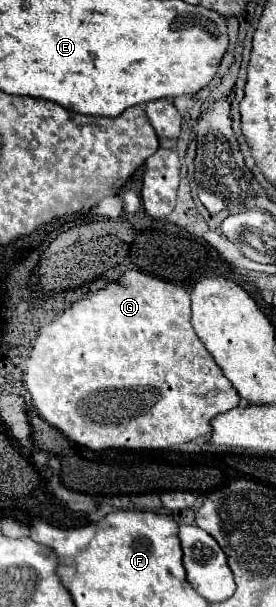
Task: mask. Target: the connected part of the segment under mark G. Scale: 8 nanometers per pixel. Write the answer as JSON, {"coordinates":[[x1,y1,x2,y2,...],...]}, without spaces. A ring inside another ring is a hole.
{"coordinates":[[135,268,107,288,75,302,51,324,45,324,33,344,25,374,31,406,45,412,43,420,61,430,71,442,93,452,167,450,197,438,208,438,209,420,235,408,239,396,197,338,189,322,189,306,191,300,185,288]]}

